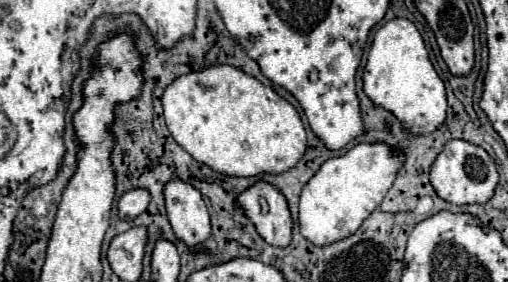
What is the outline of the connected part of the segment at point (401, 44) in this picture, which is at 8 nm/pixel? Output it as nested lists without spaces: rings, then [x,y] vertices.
[[[392,19],[382,25],[372,41],[364,69],[364,93],[384,109],[392,111],[412,133],[430,133],[446,119],[446,89],[430,63],[428,49],[416,25],[408,19]]]

